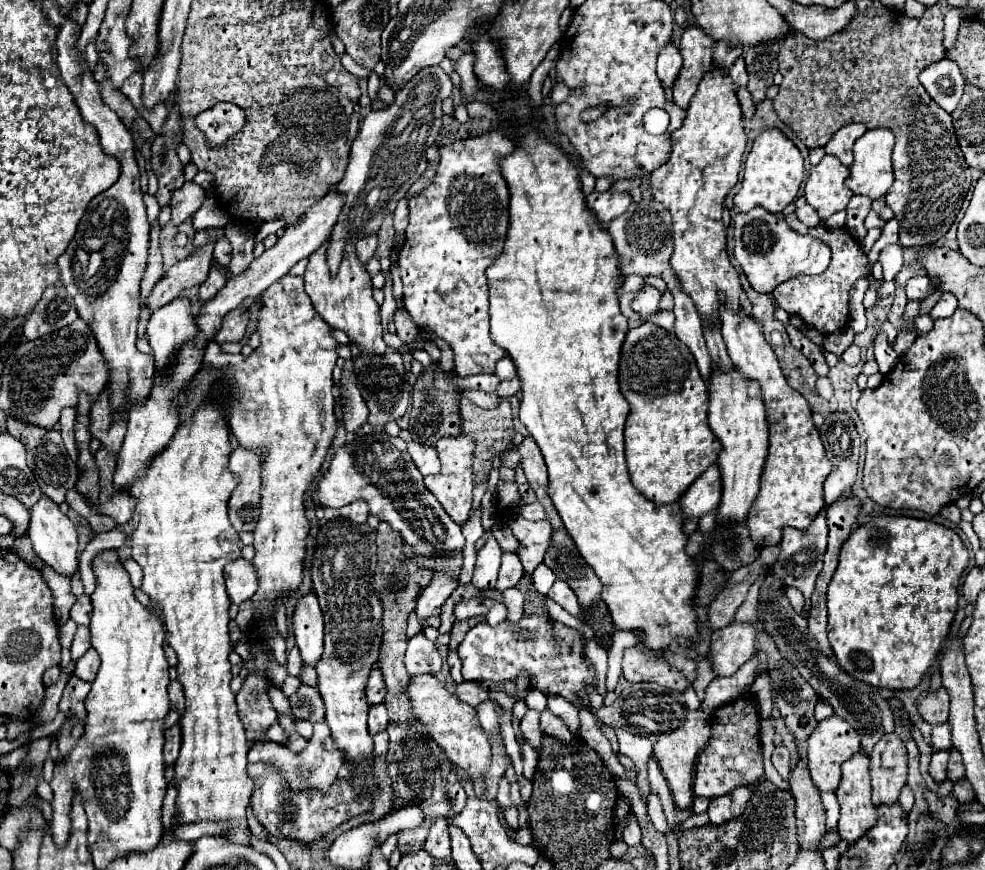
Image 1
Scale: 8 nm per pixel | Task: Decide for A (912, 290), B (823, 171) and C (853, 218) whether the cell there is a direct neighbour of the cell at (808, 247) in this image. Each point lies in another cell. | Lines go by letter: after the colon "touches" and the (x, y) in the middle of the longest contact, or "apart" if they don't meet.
A: apart
B: apart
C: apart

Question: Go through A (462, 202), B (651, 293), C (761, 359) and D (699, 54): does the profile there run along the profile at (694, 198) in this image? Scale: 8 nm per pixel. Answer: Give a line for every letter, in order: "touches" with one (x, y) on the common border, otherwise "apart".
A: apart
B: apart
C: touches (733, 310)
D: touches (698, 86)

